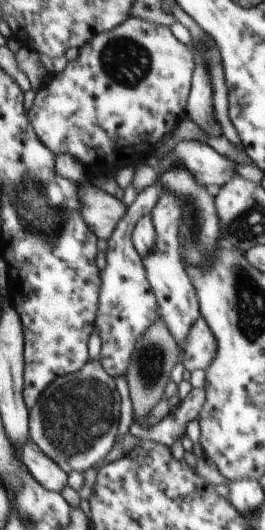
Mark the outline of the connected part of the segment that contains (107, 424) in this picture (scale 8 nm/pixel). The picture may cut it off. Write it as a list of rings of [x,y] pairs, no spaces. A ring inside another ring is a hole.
[[[91,359],[73,375],[55,379],[37,403],[27,409],[27,438],[66,475],[73,471],[83,473],[110,450],[118,428],[119,408],[112,402],[119,401],[113,378],[106,374],[98,359]]]

